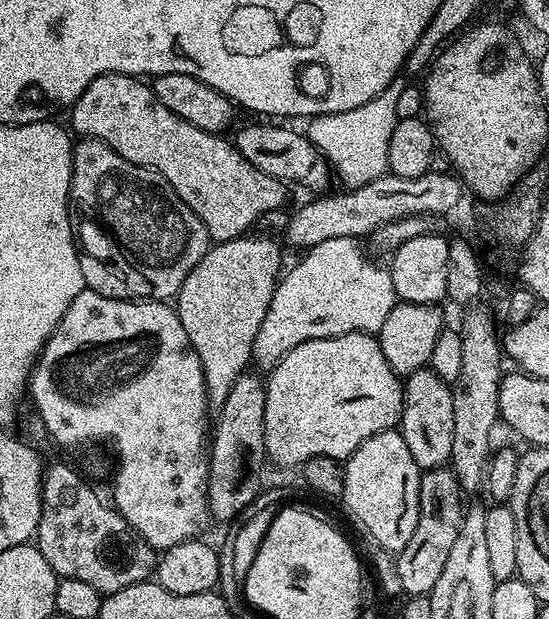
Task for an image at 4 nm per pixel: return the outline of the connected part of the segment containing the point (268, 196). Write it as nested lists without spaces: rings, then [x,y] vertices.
[[[117,72],[94,78],[94,82],[90,82],[90,86],[86,86],[84,93],[73,102],[70,115],[70,128],[77,137],[101,140],[122,158],[159,172],[160,177],[178,194],[178,198],[182,198],[182,202],[186,202],[186,206],[190,206],[190,210],[202,218],[202,226],[206,226],[213,241],[233,240],[245,235],[255,220],[278,211],[288,200],[289,189],[285,181],[270,178],[270,174],[262,174],[262,170],[250,166],[231,139],[215,132],[198,130],[198,126],[190,126],[190,122],[178,118],[178,114],[166,110],[166,106],[162,106],[162,102],[158,102],[152,93],[151,83],[143,79]]]

